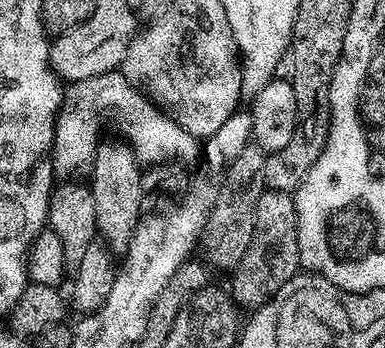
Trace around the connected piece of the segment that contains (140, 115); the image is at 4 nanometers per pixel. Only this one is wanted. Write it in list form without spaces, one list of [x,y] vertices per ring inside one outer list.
[[[117,69],[106,72],[102,76],[90,77],[87,80],[76,80],[65,88],[62,97],[62,107],[58,111],[58,120],[54,126],[54,145],[52,148],[54,163],[60,170],[74,171],[77,167],[84,166],[83,168],[85,168],[87,165],[93,164],[94,154],[100,142],[98,126],[102,123],[102,114],[105,111],[115,111],[118,114],[118,119],[122,122],[123,129],[126,130],[126,135],[124,134],[125,140],[133,147],[135,155],[138,156],[143,164],[151,165],[169,160],[171,157],[182,157],[178,155],[186,155],[196,146],[196,140],[193,135],[188,134],[184,129],[180,129],[174,119],[169,119],[155,103],[150,102],[142,92],[136,90],[122,76],[121,70]]]

